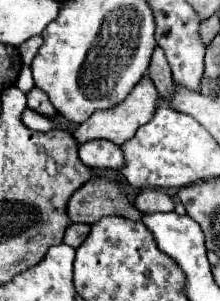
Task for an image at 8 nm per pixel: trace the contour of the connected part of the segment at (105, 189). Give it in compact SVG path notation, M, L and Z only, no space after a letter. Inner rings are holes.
M97 176L85 182L69 200L67 216L71 222L95 224L103 216L123 216L129 220L141 220L141 212L133 208L119 186L107 178Z

